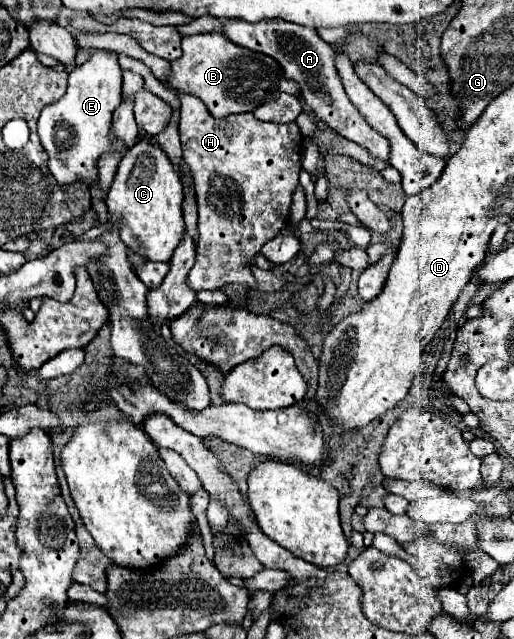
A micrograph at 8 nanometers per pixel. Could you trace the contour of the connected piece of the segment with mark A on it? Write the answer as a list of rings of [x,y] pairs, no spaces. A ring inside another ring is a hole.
[[[228,18],[228,20],[224,20],[222,34],[238,46],[244,46],[248,50],[262,52],[262,54],[276,58],[284,66],[286,78],[296,80],[300,84],[302,98],[314,110],[316,118],[324,120],[330,128],[340,132],[344,138],[364,146],[376,158],[388,160],[388,142],[384,142],[384,138],[380,138],[380,134],[376,134],[364,122],[364,118],[360,118],[360,114],[356,114],[356,108],[352,106],[352,102],[348,102],[340,76],[336,74],[336,68],[332,66],[332,48],[318,36],[318,32],[314,28],[306,28],[306,26],[286,22],[280,18],[260,20],[260,22]]]

